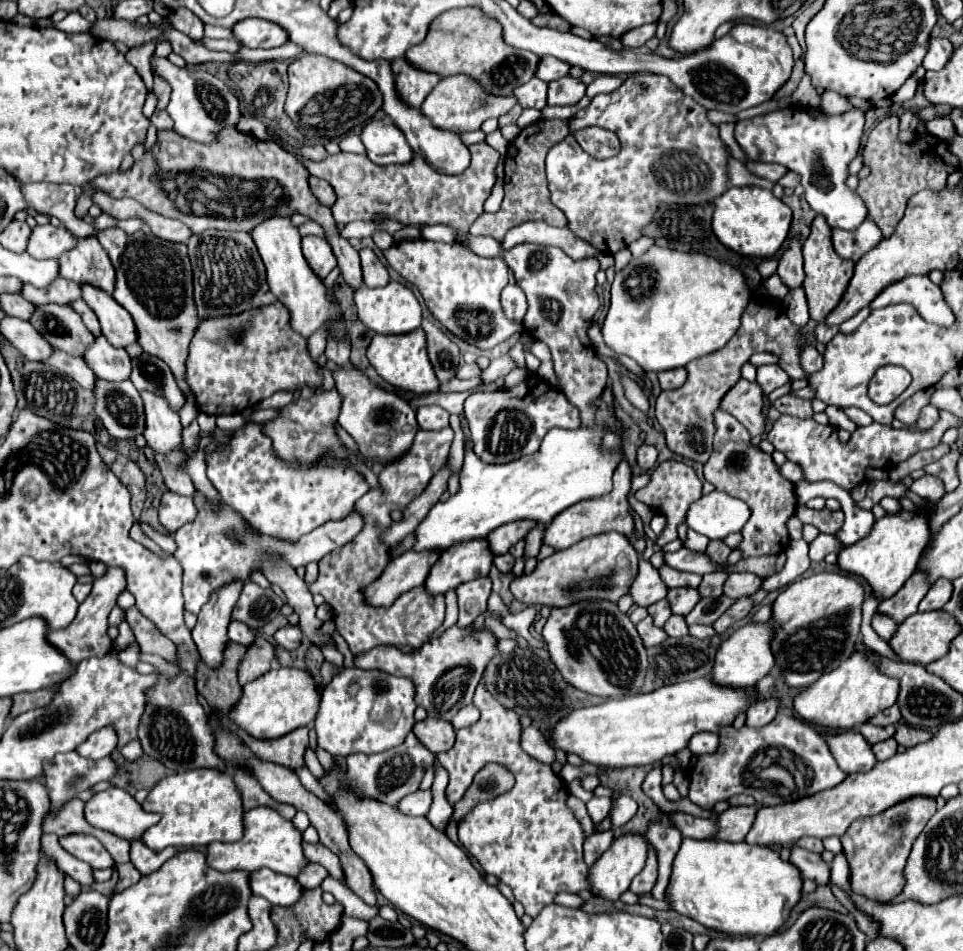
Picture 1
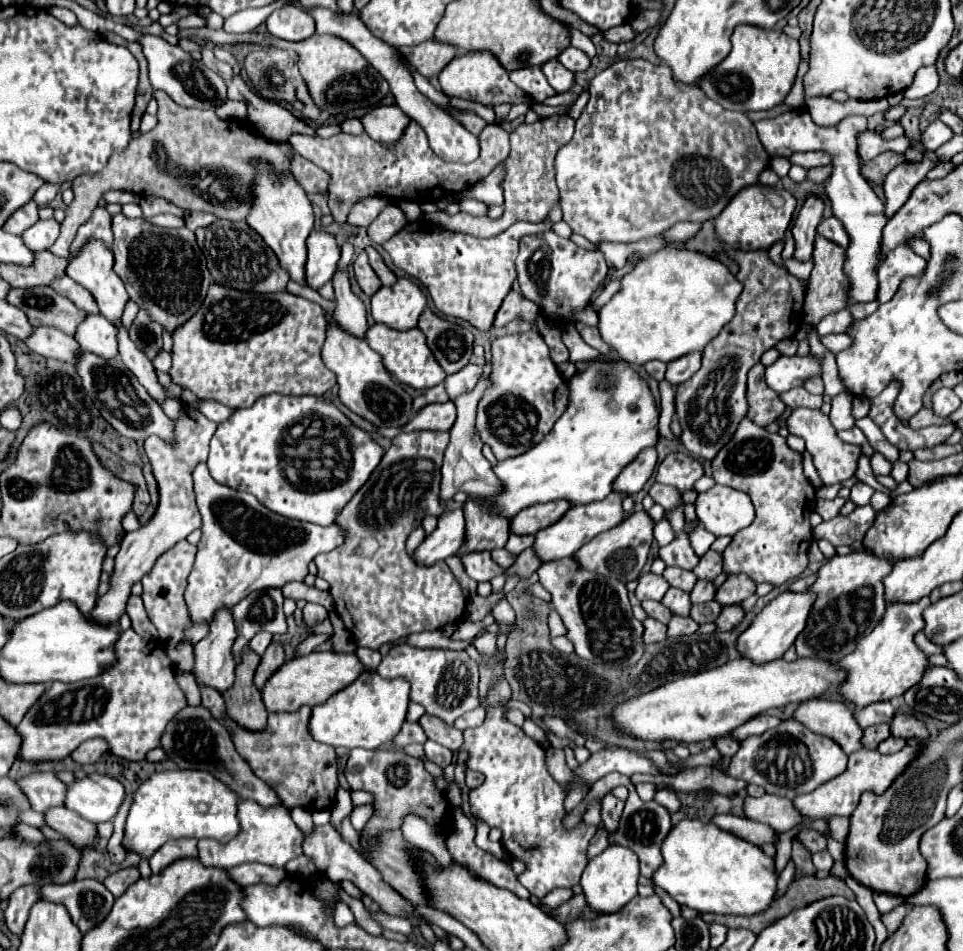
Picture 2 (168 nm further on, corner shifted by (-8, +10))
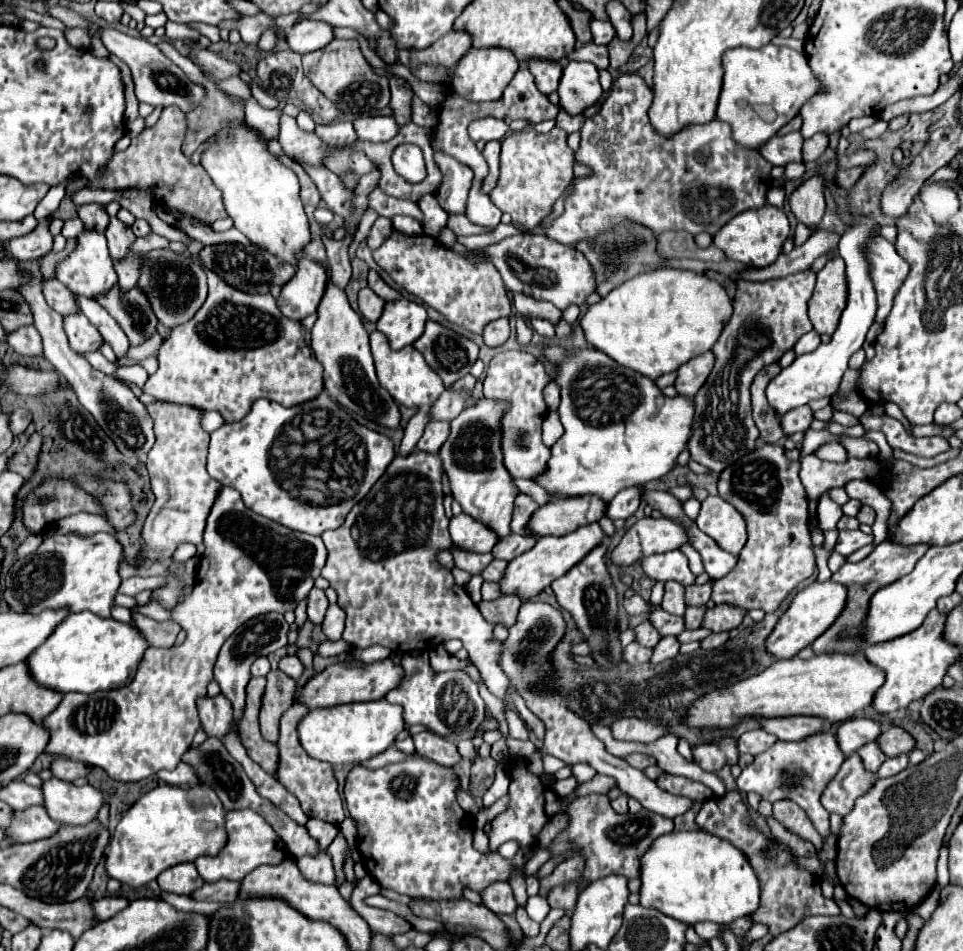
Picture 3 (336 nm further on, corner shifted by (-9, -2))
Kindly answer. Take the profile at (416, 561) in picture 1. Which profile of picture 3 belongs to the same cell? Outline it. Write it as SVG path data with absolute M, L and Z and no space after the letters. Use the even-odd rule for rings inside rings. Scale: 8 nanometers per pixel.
M464 512L450 520L450 538L452 548L478 554L490 552L498 542L498 536L494 536L494 532L490 532L484 524L478 524L478 520L466 516Z

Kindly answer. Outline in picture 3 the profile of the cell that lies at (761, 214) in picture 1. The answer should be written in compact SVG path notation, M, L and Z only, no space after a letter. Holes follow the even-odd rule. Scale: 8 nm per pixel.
M764 204L764 208L754 208L750 212L742 212L734 216L734 220L730 220L730 224L726 224L726 228L722 228L722 232L714 236L714 244L730 260L736 260L748 266L752 264L754 268L764 268L778 258L778 254L782 252L782 244L788 236L790 236L790 222L784 210L772 204Z

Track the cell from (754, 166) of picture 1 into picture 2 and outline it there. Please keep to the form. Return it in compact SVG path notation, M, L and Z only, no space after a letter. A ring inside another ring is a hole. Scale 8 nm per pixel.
M799 152L799 154L793 154L789 160L791 160L791 164L803 166L805 170L809 170L813 166L831 164L831 158L827 156L827 152Z

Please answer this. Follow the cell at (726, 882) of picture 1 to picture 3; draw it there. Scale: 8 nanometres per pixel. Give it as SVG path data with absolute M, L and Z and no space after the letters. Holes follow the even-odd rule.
M692 830L692 832L670 832L666 836L660 836L654 844L654 848L650 848L650 852L646 852L646 856L642 856L642 890L640 890L640 904L642 906L652 906L652 908L658 908L660 912L664 912L666 916L672 916L674 920L680 920L684 924L696 924L696 922L704 922L704 920L710 920L710 922L720 922L720 924L730 924L732 920L740 918L740 916L748 916L748 914L754 914L760 906L760 880L754 872L754 868L750 866L750 862L746 860L746 856L734 848L730 842L714 836L714 834L708 834L704 830Z

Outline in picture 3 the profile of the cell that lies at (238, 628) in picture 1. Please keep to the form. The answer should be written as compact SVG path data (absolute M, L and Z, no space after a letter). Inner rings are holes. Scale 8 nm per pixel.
M258 656L252 664L252 676L266 676L270 672L270 662L266 656Z

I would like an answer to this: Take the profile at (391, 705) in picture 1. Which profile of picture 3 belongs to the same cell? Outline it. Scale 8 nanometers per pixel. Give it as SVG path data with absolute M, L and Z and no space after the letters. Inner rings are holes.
M384 698L358 704L342 704L332 708L318 708L298 724L298 736L302 748L316 760L336 764L358 764L384 752L396 736L404 730L402 706L390 704Z

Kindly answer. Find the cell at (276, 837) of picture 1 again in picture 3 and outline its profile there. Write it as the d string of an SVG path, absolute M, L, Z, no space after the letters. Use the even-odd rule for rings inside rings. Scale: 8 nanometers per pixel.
M250 810L228 812L226 830L228 830L228 844L222 848L222 852L218 852L216 856L200 856L194 862L204 882L214 882L220 878L242 880L246 874L250 874L254 868L262 864L282 864L286 858L290 858L290 852L284 846L282 838L258 812Z

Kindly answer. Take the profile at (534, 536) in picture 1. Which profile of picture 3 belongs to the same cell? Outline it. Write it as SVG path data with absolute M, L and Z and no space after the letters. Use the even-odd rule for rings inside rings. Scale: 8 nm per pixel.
M502 594L498 600L486 602L482 600L478 604L478 610L482 612L482 616L490 622L490 624L504 624L504 626L512 626L520 608L520 598L516 594Z

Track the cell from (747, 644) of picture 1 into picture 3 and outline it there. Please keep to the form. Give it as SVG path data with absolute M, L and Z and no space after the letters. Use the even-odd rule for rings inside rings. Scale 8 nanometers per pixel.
M812 582L802 592L798 592L790 604L790 608L780 616L774 626L774 632L766 638L766 652L774 658L794 658L802 648L810 646L842 612L842 604L846 602L846 588L834 582Z

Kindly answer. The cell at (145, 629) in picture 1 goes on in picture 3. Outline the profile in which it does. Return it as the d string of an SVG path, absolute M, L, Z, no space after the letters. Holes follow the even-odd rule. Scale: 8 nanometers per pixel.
M292 704L292 706L280 718L280 738L278 738L278 750L280 750L278 758L280 760L278 760L278 768L276 768L276 780L300 800L300 808L308 818L324 820L330 824L342 824L346 814L342 808L338 780L334 776L332 766L310 758L298 740L298 724L308 714L308 708L302 708L302 704Z

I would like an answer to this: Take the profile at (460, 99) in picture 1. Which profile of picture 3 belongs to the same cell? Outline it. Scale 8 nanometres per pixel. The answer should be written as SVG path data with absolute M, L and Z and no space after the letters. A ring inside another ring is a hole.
M470 48L466 56L456 64L450 78L450 88L470 102L484 102L484 100L498 100L504 88L514 78L516 70L520 68L518 60L510 56L510 52L500 48Z

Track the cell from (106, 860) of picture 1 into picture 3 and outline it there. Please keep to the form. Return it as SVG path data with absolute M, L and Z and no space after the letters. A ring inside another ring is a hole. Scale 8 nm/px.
M44 806L26 808L22 812L16 812L10 828L6 830L6 836L12 836L16 842L36 842L50 838L58 832L60 824L56 824Z

